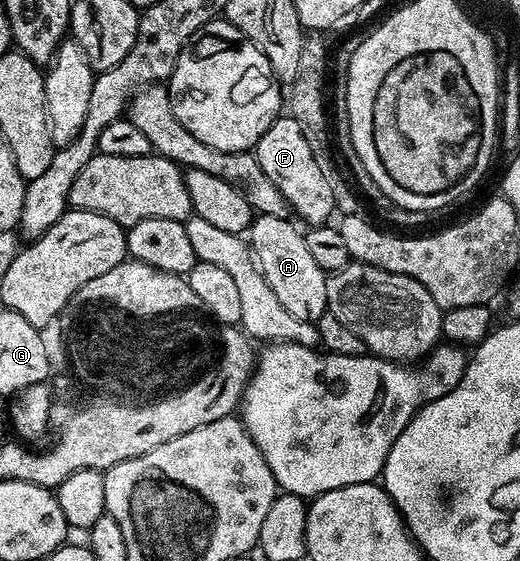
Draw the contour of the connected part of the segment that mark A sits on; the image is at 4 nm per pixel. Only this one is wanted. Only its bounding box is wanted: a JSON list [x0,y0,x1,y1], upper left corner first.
[248,215,328,322]

